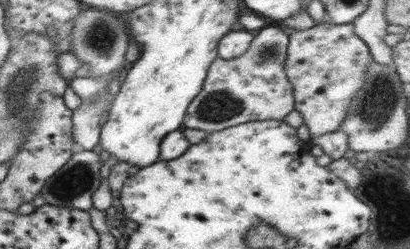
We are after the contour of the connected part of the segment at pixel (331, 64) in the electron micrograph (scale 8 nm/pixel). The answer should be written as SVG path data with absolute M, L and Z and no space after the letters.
M325 21L309 29L286 28L286 31L289 38L289 48L287 48L285 73L293 85L294 110L301 114L303 123L309 127L311 138L335 132L345 121L351 101L359 90L363 89L366 70L368 70L370 62L373 61L370 50L367 44L355 35L353 23L333 25L331 22Z

